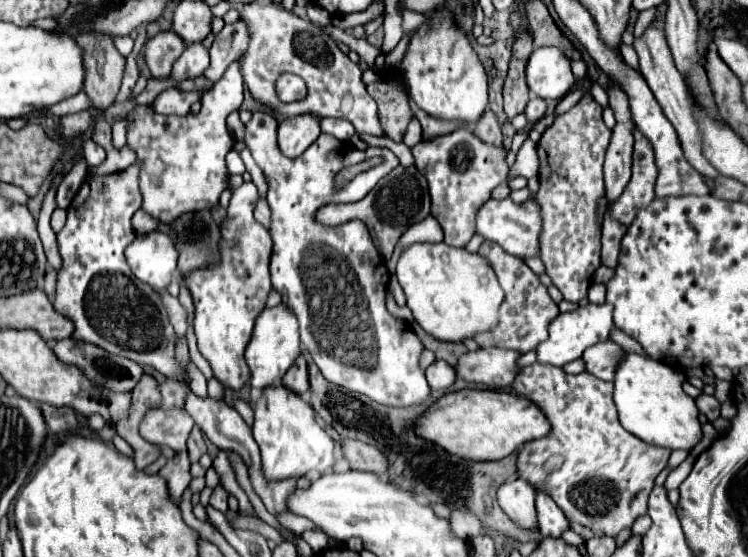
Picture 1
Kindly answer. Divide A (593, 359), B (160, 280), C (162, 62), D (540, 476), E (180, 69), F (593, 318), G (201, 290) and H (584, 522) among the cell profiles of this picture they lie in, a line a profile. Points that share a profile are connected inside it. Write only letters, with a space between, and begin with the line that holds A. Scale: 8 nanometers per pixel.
A
B
C
D H
E
F
G

